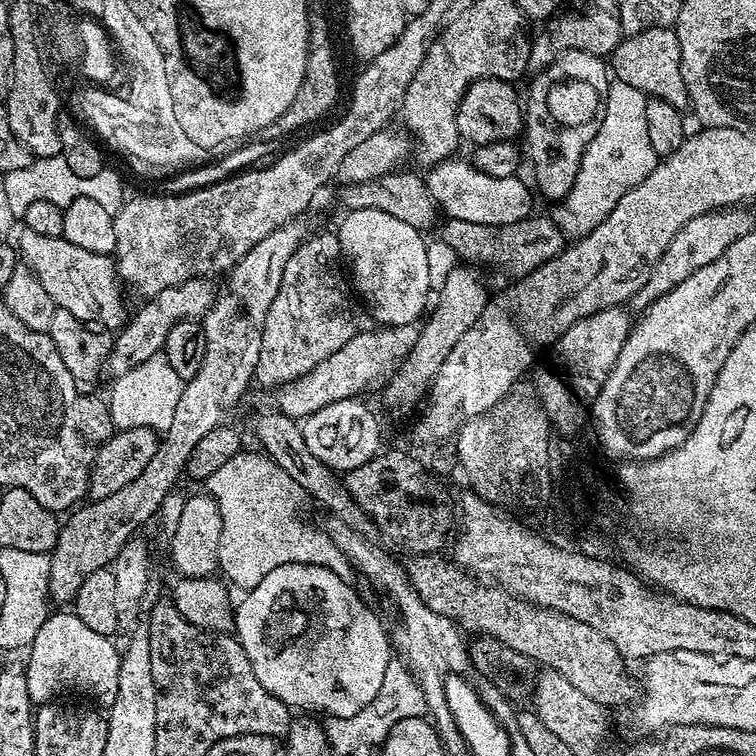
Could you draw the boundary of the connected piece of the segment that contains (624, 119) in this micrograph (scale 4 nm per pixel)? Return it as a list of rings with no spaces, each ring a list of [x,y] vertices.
[[[613,79],[608,86],[608,99],[604,102],[604,114],[600,117],[600,125],[584,148],[582,160],[578,166],[578,174],[574,178],[574,186],[559,201],[562,219],[562,231],[565,237],[579,238],[590,230],[594,230],[611,214],[626,194],[638,182],[642,182],[656,168],[658,157],[654,146],[650,146],[650,130],[646,126],[646,102],[649,97],[642,90],[636,90],[625,82]]]

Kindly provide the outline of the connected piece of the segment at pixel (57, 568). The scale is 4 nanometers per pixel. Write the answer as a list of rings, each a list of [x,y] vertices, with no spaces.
[[[304,222],[283,224],[278,226],[278,230],[266,234],[266,238],[262,238],[262,242],[258,242],[258,246],[249,250],[227,273],[228,285],[222,288],[208,313],[202,317],[206,338],[202,366],[198,366],[194,378],[185,383],[174,418],[163,433],[154,458],[150,458],[150,466],[146,466],[146,470],[142,470],[130,486],[122,486],[122,490],[106,498],[77,507],[67,517],[69,520],[61,523],[58,542],[50,553],[48,591],[49,597],[60,603],[58,605],[67,605],[64,604],[67,600],[68,603],[75,601],[78,586],[82,586],[94,570],[109,567],[122,546],[139,533],[136,531],[151,516],[153,519],[159,513],[163,499],[177,487],[180,476],[182,480],[190,450],[194,450],[194,446],[198,446],[198,441],[210,434],[210,430],[225,423],[224,411],[243,396],[248,383],[253,383],[258,350],[262,350],[262,326],[266,322],[266,314],[270,314],[270,302],[274,302],[274,294],[278,294],[278,286],[282,286],[282,270],[286,270],[290,254],[298,250],[310,232],[306,225],[300,223]]]

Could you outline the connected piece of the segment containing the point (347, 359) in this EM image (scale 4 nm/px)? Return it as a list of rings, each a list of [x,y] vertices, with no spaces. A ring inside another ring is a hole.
[[[403,324],[402,326],[373,327],[373,332],[362,330],[342,350],[334,350],[330,358],[326,358],[310,370],[310,374],[302,374],[289,384],[281,384],[275,393],[275,407],[290,419],[303,422],[310,414],[322,410],[322,406],[330,406],[330,402],[342,402],[361,395],[363,388],[376,384],[385,379],[399,368],[401,362],[410,354],[414,342],[418,342],[420,328],[416,324]]]

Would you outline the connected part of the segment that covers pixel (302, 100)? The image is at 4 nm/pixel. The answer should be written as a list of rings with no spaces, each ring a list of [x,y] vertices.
[[[315,7],[314,12],[308,12],[308,57],[306,58],[306,74],[294,102],[286,106],[284,113],[270,126],[263,128],[258,133],[261,141],[280,142],[283,136],[288,136],[291,132],[296,132],[299,128],[304,128],[307,124],[312,124],[315,120],[320,120],[336,104],[336,95],[340,92],[340,76],[336,73],[337,53],[329,54],[328,45],[333,41],[328,26],[330,26],[330,16],[320,15],[320,7]]]

